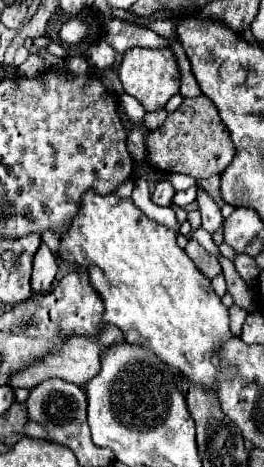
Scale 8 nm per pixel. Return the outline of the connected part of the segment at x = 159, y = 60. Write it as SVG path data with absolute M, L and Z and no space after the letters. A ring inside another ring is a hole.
M133 47L125 51L123 63L119 67L119 79L123 83L123 91L133 95L145 111L163 109L165 103L179 93L181 89L181 73L177 59L171 49L149 49L149 47Z

